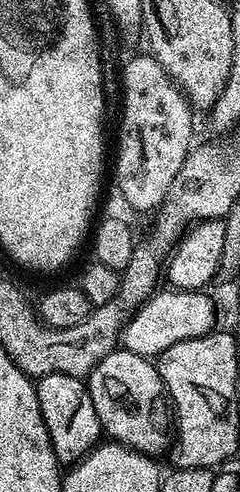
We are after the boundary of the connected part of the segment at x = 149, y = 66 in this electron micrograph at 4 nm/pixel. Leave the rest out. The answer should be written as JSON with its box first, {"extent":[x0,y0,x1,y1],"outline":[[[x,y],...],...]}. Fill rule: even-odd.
{"extent":[115,52,193,210],"outline":[[[143,52],[136,58],[122,63],[123,70],[123,123],[119,126],[119,155],[115,158],[115,182],[119,185],[119,194],[135,210],[151,210],[162,206],[167,198],[181,164],[185,164],[187,155],[193,149],[191,142],[191,114],[193,107],[183,91],[176,86],[173,79],[161,68],[157,59],[150,53]]]}

